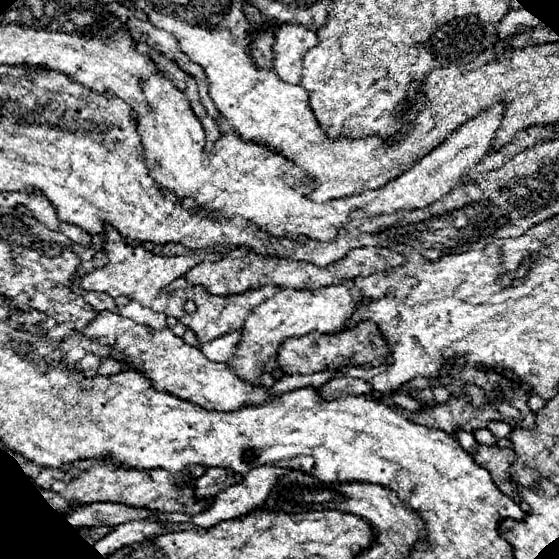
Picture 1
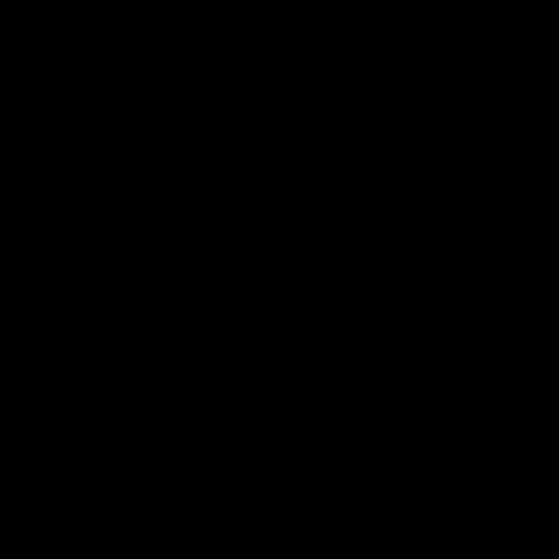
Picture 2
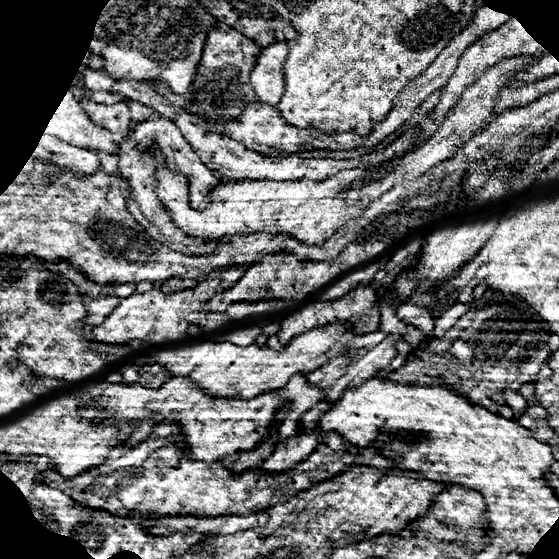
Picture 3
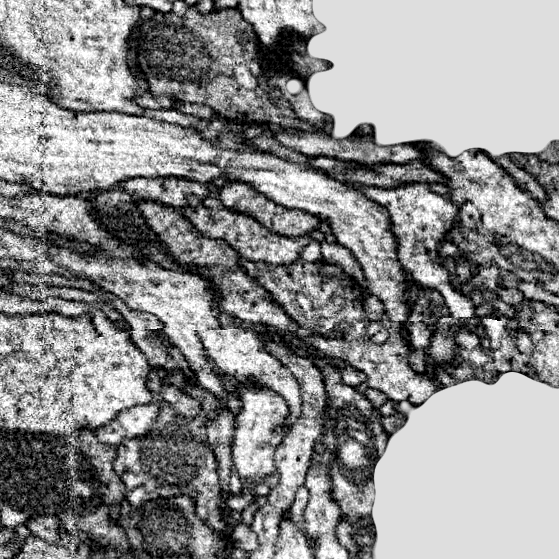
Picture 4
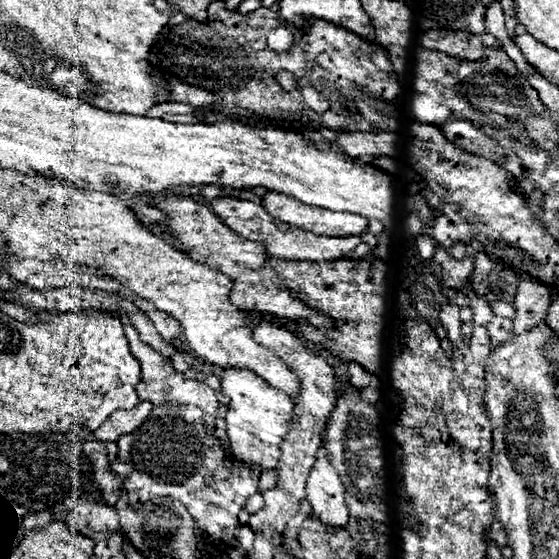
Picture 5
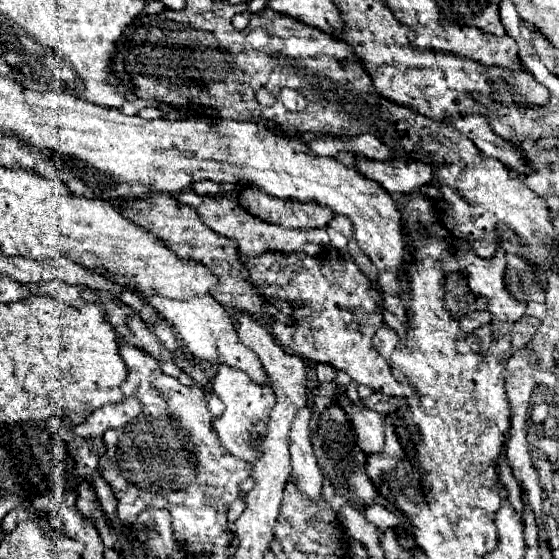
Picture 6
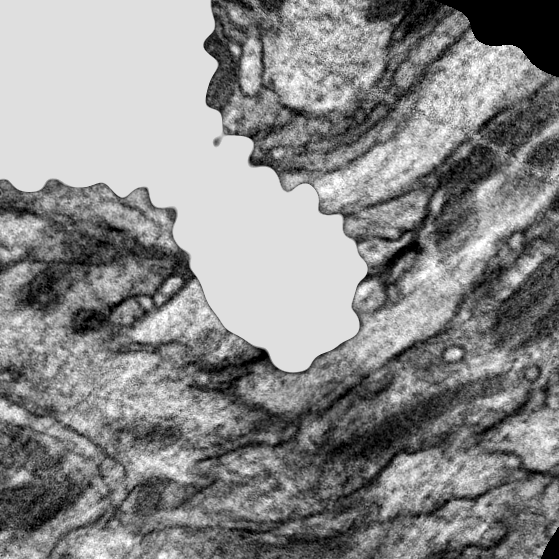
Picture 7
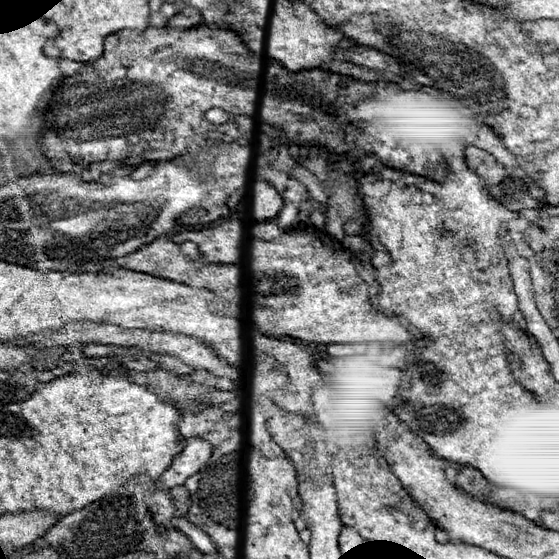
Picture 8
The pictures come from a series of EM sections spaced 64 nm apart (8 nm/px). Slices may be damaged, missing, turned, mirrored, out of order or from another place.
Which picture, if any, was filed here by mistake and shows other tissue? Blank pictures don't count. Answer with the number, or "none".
none

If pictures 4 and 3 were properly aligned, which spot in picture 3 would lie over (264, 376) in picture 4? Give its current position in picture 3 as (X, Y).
(228, 212)

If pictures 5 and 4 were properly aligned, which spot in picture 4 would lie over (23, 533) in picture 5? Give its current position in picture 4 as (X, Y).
(23, 534)

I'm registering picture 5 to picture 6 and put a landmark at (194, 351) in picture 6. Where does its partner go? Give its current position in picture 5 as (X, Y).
(199, 348)

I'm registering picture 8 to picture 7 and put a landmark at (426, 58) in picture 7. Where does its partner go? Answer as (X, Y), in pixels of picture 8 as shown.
(18, 353)

